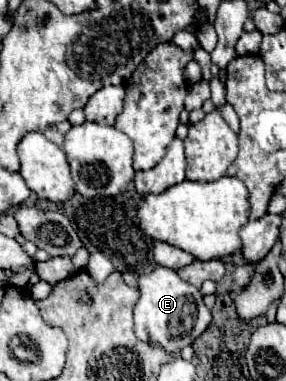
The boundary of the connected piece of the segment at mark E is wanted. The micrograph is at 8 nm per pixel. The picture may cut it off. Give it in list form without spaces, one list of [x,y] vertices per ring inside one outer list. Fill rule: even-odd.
[[[156,267],[152,273],[142,275],[138,279],[140,299],[134,307],[134,331],[142,341],[162,347],[166,353],[182,351],[190,347],[200,333],[204,333],[212,321],[210,309],[204,305],[200,291],[182,281],[176,271],[166,267]]]

